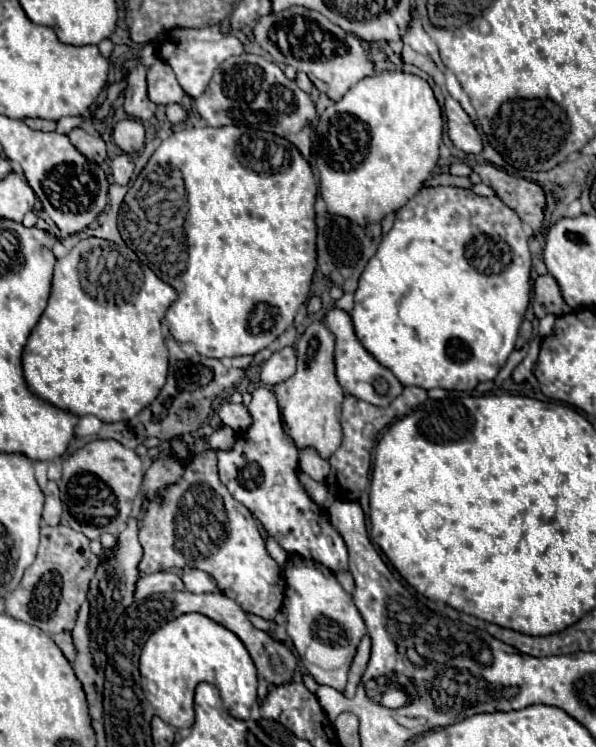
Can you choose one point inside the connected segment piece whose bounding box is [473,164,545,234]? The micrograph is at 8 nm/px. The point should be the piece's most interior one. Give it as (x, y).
(525, 197)

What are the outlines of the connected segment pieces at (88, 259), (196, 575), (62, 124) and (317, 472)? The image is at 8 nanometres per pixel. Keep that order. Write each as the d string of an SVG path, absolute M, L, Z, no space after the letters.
M103 238L81 240L65 258L57 260L55 272L53 272L53 286L51 286L49 304L47 304L45 312L41 314L37 326L31 330L29 340L27 340L25 348L23 348L23 372L25 372L25 380L27 380L29 388L31 388L31 392L37 394L41 400L51 402L53 406L57 406L61 410L67 410L67 412L71 412L75 416L93 414L103 422L121 422L121 420L129 420L129 418L137 416L145 406L149 406L157 398L159 390L165 384L165 376L168 374L166 339L169 336L165 336L165 331L162 330L161 314L165 314L165 310L175 302L175 298L177 298L177 292L169 284L161 282L153 274L153 270L149 270L149 266L141 264L139 258L135 256L135 252L129 250L127 246L119 248L117 244L113 244L109 240L103 240Z
M185 570L183 572L183 582L185 582L187 590L195 592L195 594L217 592L215 580L207 572L203 572L203 570Z
M67 116L67 118L61 118L57 122L57 130L73 130L77 126L81 126L85 122L83 116Z
M305 448L299 450L299 466L305 474L309 474L315 482L325 482L327 474L329 474L329 462L323 460L315 450Z

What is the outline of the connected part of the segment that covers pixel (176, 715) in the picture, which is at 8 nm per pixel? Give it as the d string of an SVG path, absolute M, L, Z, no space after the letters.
M183 614L161 626L157 632L151 634L149 642L145 642L139 660L141 688L146 698L149 698L151 706L155 708L155 714L175 728L191 728L194 723L194 691L199 682L217 686L229 714L241 720L249 718L251 706L258 701L257 671L249 652L245 650L245 646L241 646L241 640L235 634L229 634L229 630L217 626L217 622L205 618L203 614Z

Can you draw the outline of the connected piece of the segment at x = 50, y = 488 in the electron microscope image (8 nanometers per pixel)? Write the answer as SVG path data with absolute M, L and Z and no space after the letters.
M47 482L45 494L45 508L43 508L43 520L49 526L57 526L61 520L61 500L59 500L59 488L55 482Z

